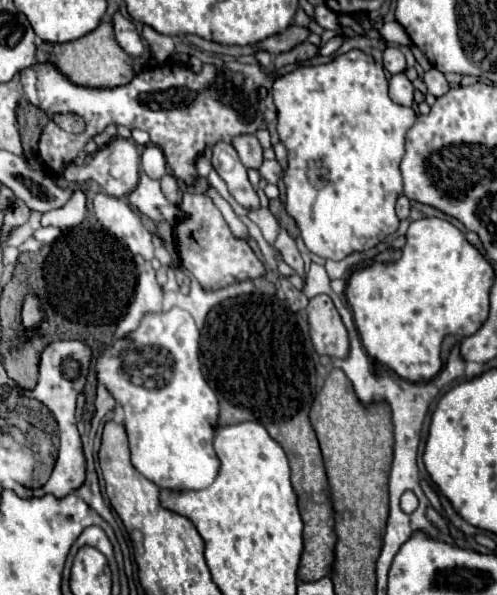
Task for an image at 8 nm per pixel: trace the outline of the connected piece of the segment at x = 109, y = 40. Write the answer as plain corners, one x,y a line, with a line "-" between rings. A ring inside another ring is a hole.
101,22
97,30
85,34
85,38
65,42
65,44
51,44
37,40
37,60
39,62
53,62
63,74
67,74
73,82
81,86
123,86
133,80
135,74
143,70
143,64
147,62
147,56
137,56
131,58
117,42
113,36
113,24
111,22
-
77,46
77,50
73,50

